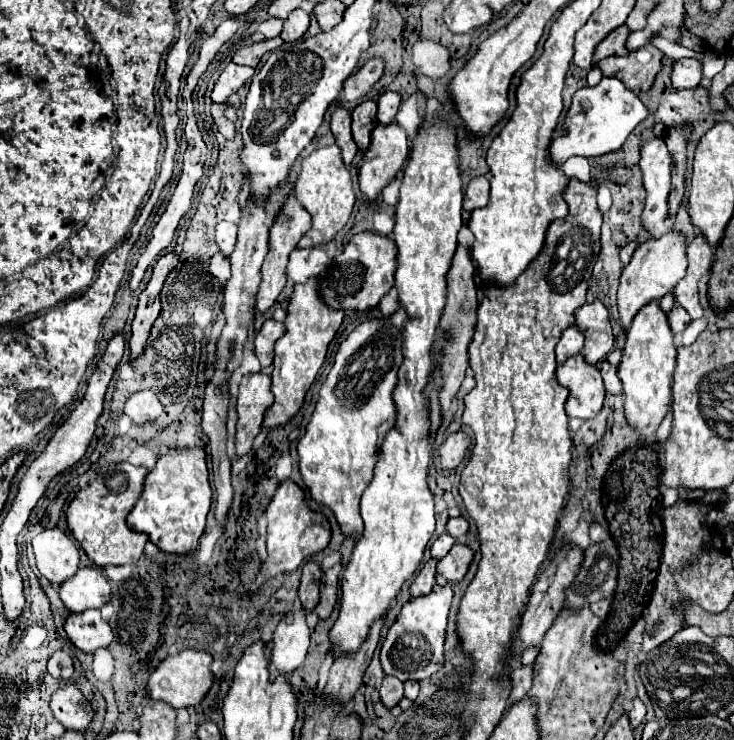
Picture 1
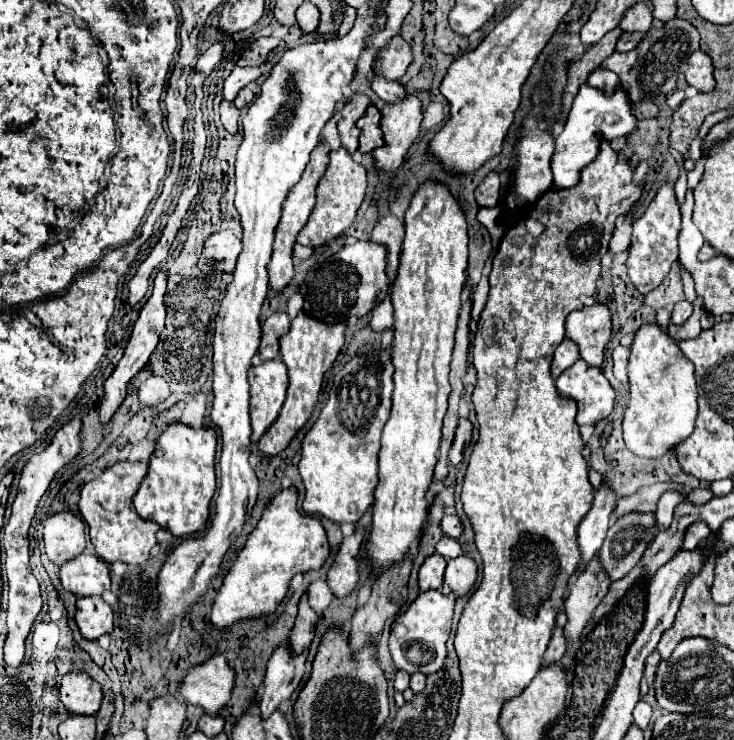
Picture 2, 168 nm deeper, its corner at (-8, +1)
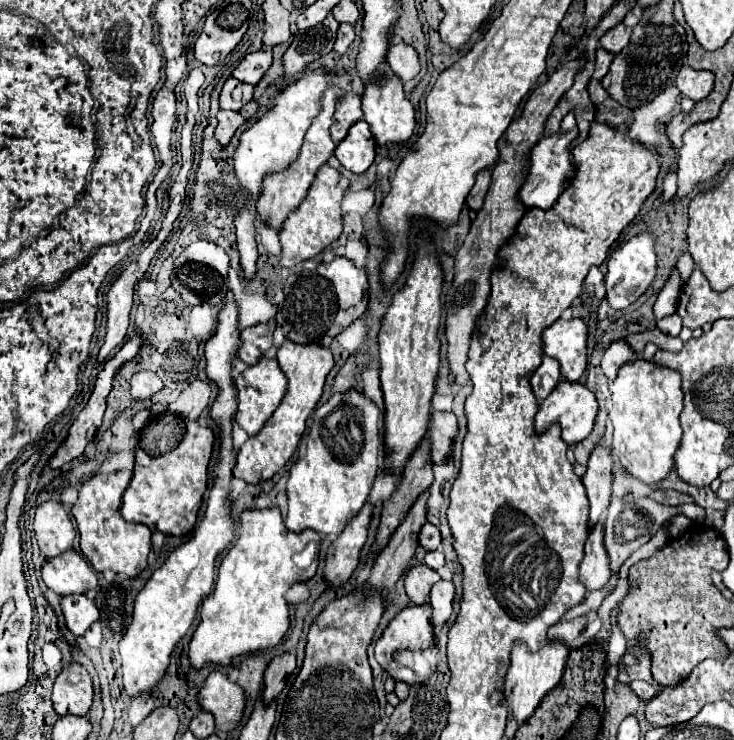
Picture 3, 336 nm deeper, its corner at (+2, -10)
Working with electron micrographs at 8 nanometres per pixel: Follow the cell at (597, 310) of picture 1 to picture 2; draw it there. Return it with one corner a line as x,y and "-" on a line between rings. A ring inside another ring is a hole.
593,303
571,311
565,321
565,337
579,347
581,359
587,365
601,367
605,345
611,339
611,313
607,305

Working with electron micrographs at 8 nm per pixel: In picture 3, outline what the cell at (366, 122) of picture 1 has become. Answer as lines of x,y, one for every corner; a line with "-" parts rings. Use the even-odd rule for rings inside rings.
359,120
349,128
349,134
337,146
335,156
339,158
343,168
347,168
355,174
365,172
371,166
371,162
375,158
375,140
373,140
373,134
365,120

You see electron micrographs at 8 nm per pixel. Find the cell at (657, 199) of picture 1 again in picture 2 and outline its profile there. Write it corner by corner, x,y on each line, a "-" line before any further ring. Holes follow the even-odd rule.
665,183
657,191
655,199
651,201
651,205
643,213
643,217
633,223
629,257
627,257
627,275
639,293
647,295
649,291
653,291
663,281
663,277
669,273
673,261
677,261
679,229
681,229
681,211
679,211
679,205
677,205
677,199
673,193
673,185

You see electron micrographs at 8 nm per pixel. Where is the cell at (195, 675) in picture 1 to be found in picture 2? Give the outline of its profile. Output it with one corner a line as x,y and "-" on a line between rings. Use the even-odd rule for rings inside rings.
215,655
185,675
181,683
181,695
191,705
199,705
207,713
215,715
229,703
233,685
235,671
227,665
223,655

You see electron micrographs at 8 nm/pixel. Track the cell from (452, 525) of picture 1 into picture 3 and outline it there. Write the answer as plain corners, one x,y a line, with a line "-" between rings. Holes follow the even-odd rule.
425,524
419,532
419,544
425,548
425,550
437,550
441,546
441,532
437,526
433,524

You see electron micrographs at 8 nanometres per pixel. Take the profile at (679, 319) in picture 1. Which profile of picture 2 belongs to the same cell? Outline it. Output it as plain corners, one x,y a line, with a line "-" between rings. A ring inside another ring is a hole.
679,301
679,303
675,305
673,313
671,313
671,321
673,321
675,325
681,325
681,323
685,323
685,321
689,319
691,313
693,313
693,305
691,305
689,301

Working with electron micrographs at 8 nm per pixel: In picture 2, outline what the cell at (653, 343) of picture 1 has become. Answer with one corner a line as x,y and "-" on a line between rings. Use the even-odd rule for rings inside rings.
645,323
631,345
629,403
623,417
623,439
637,457
659,459
689,437
697,419
697,385
693,365
677,343
655,323

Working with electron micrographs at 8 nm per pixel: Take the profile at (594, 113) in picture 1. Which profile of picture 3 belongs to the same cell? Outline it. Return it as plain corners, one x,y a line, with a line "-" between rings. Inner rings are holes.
569,112
561,126
559,132
555,132
553,136
541,138
537,142
537,146
531,150
531,170
529,170
529,180
525,182
525,188
521,188
521,198
525,200
527,208
551,208
557,198
565,192
565,188
569,188
569,184
573,184
573,178
577,174
577,164
573,162
573,154
569,150
569,146
577,140
579,128
575,122
575,114

